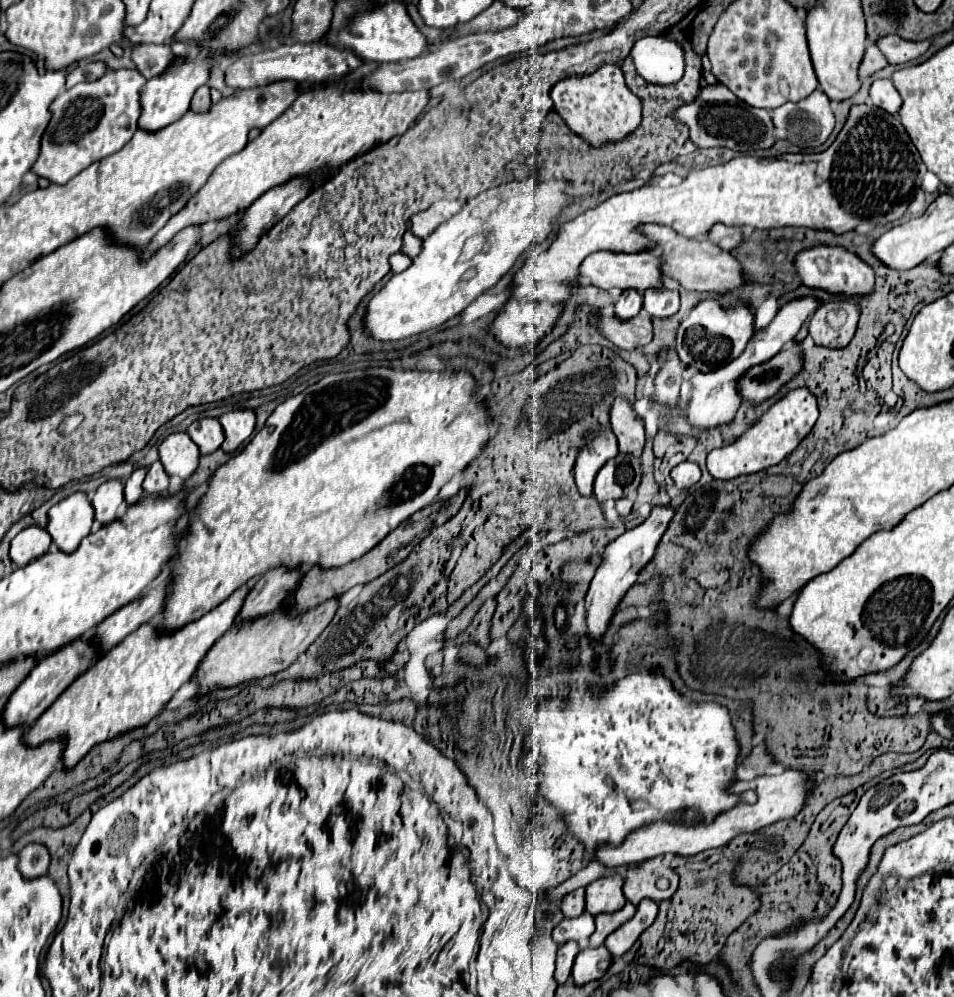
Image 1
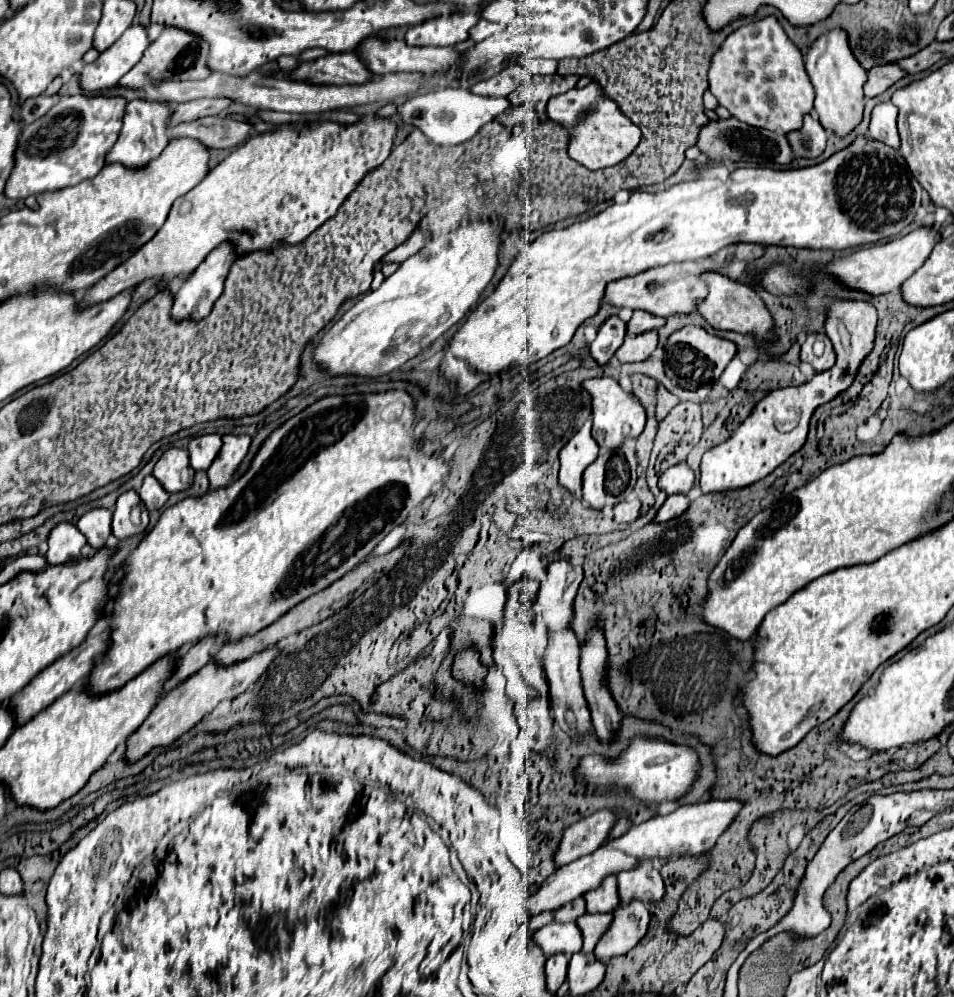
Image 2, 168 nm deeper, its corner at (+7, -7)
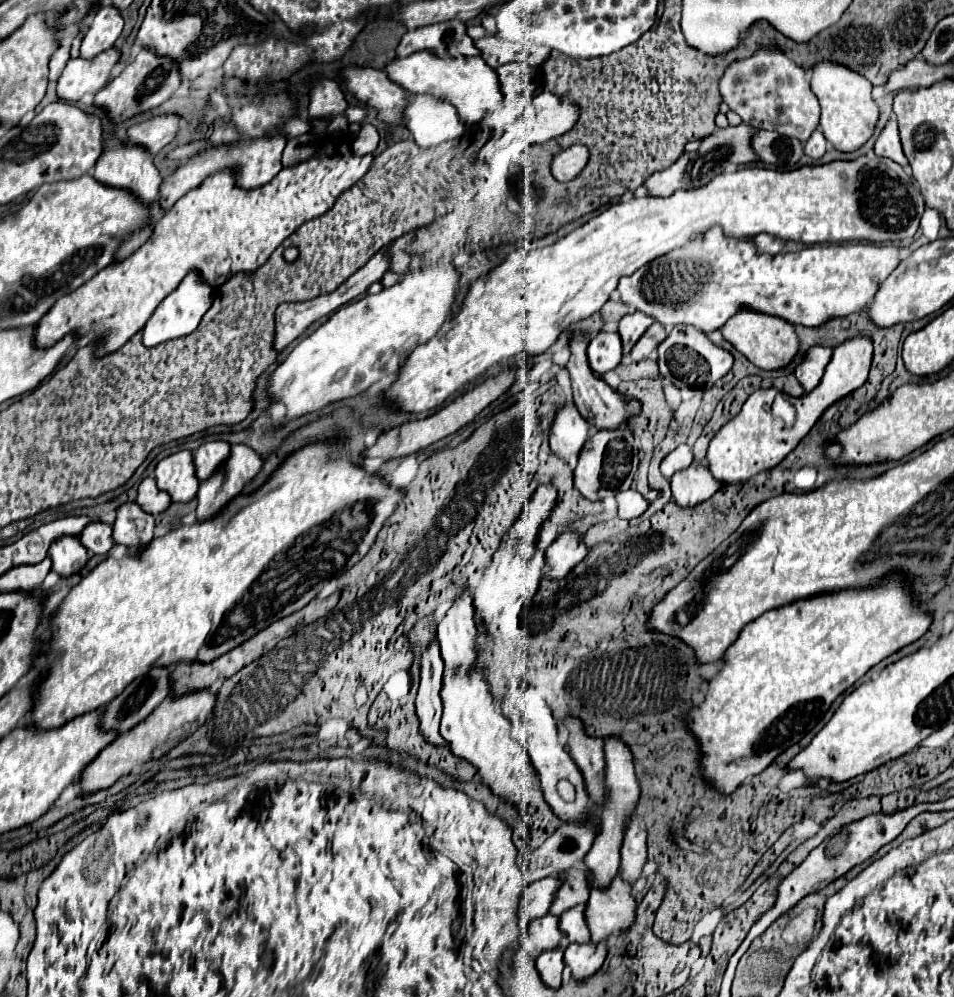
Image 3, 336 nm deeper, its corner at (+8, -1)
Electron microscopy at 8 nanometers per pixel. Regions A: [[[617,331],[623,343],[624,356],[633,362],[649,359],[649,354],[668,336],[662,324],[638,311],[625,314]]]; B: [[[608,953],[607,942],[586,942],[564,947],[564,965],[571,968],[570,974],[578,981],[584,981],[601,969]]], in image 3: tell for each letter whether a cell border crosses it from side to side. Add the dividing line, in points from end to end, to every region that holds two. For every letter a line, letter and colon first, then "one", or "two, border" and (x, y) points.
A: two, border (655, 321), (638, 338), (626, 357)
B: one

